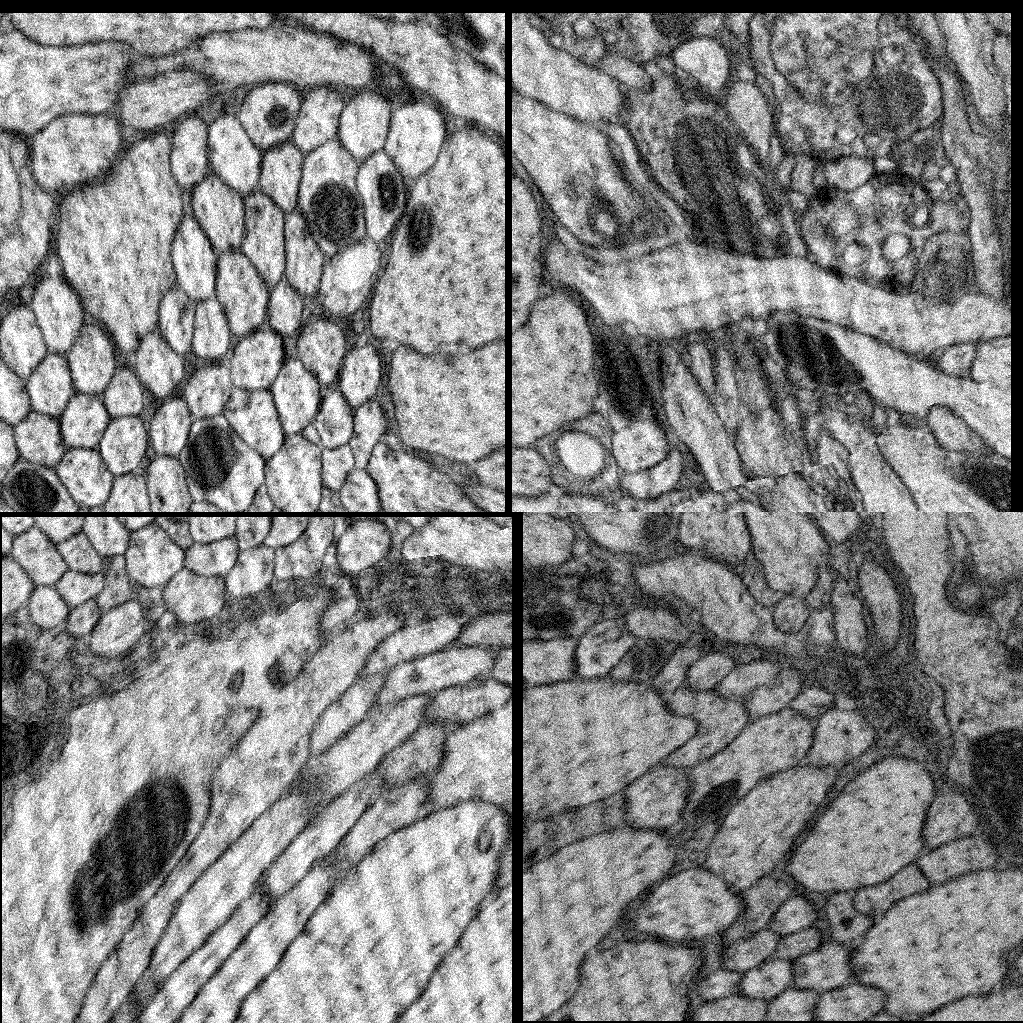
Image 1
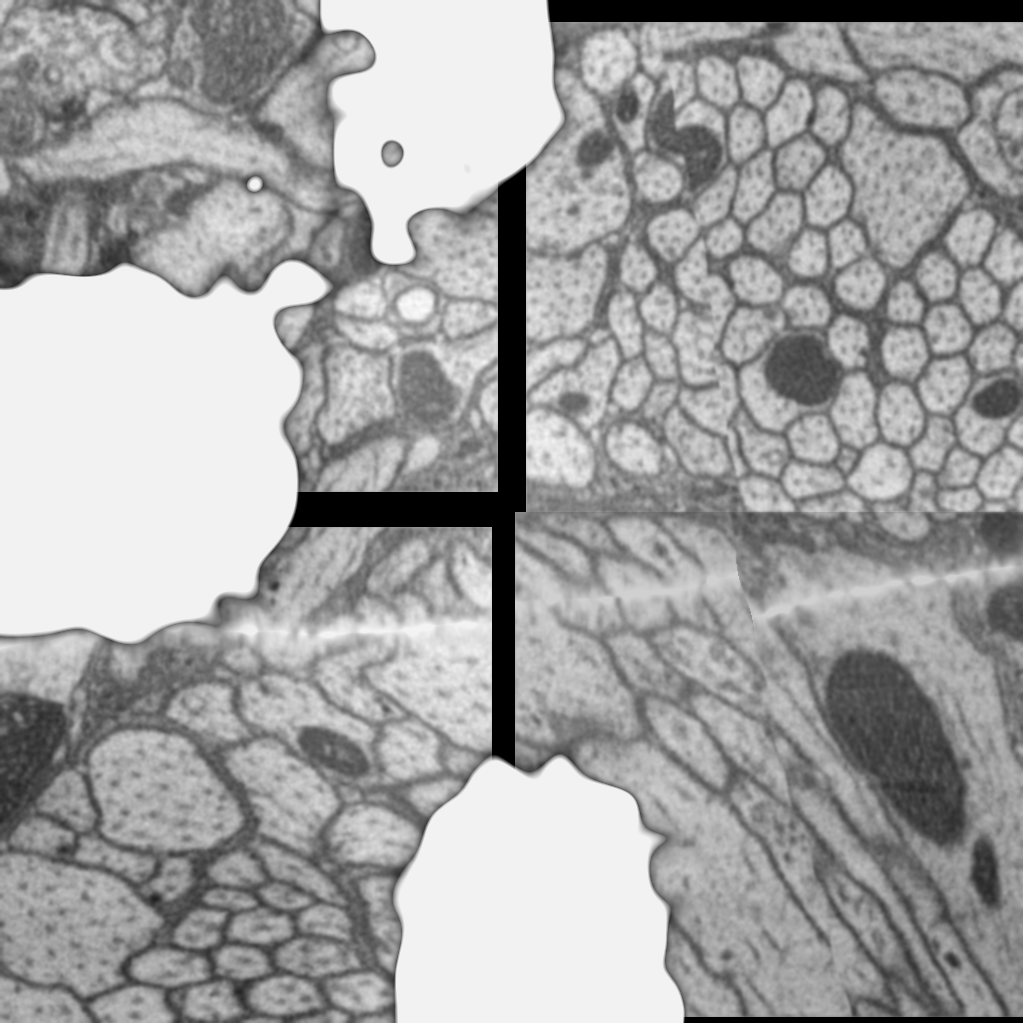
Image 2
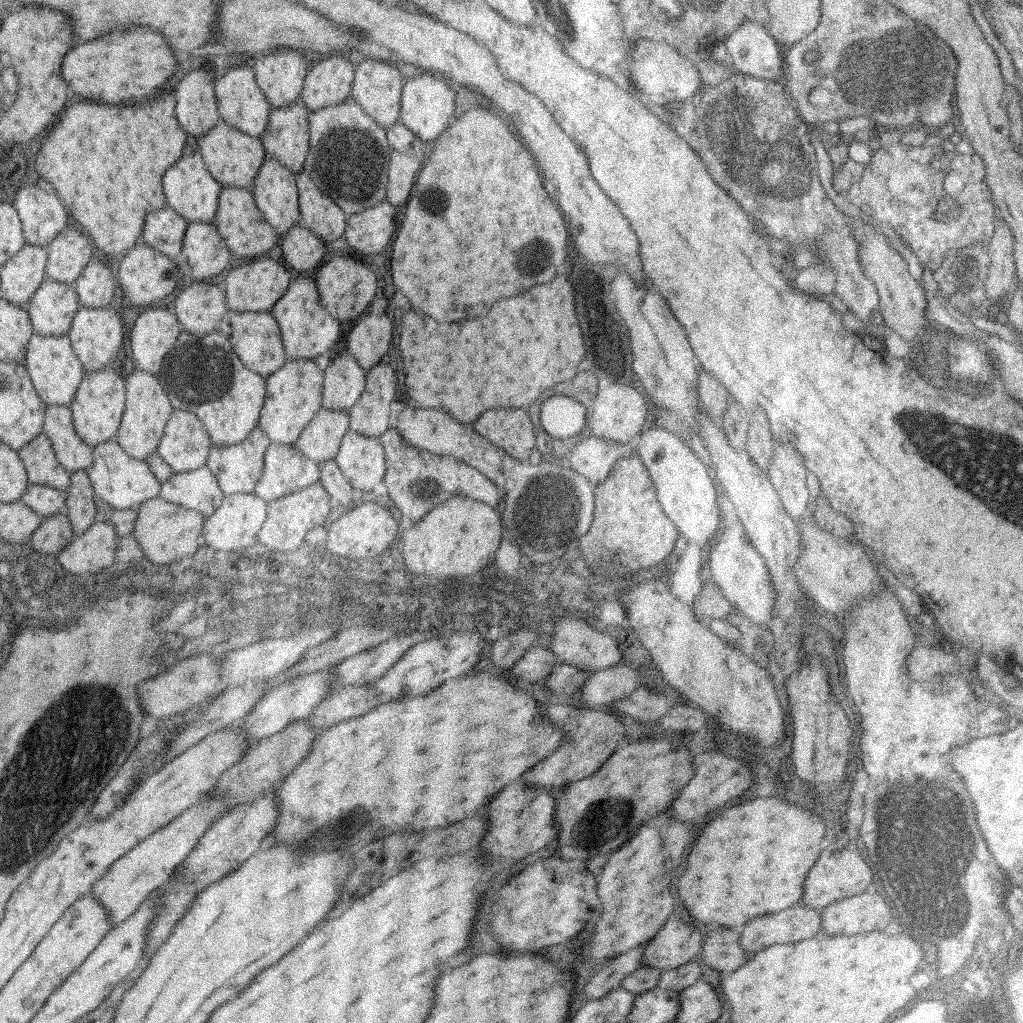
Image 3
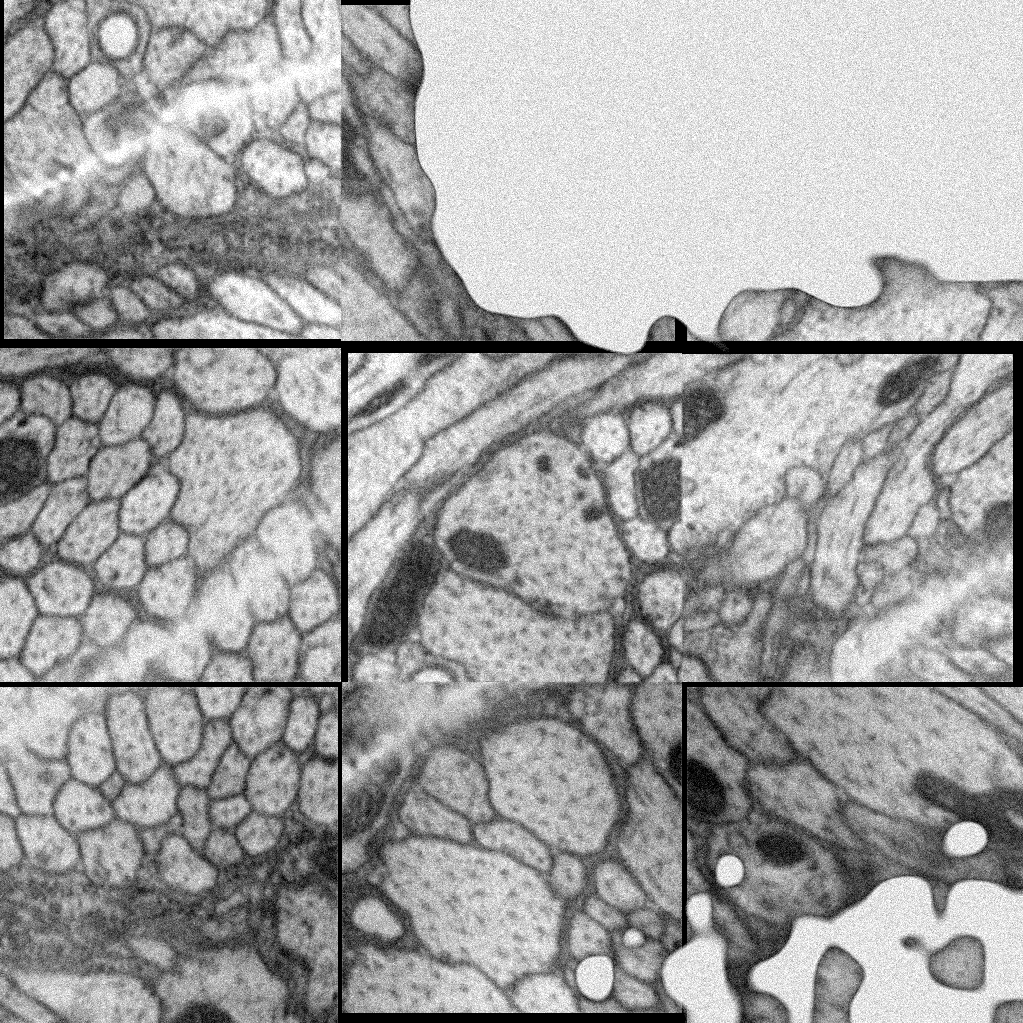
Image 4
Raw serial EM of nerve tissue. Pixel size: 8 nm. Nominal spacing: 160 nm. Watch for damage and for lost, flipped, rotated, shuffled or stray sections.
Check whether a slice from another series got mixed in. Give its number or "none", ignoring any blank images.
none

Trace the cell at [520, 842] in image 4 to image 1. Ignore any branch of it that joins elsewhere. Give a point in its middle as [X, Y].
[872, 900]

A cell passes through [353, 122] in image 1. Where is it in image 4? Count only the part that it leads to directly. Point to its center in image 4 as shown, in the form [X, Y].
[651, 422]

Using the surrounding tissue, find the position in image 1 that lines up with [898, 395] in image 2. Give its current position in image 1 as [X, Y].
[131, 492]

